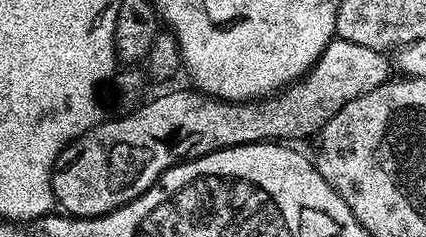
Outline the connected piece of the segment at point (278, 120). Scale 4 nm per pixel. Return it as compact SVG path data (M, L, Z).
M335 38L325 47L316 64L293 83L285 85L276 94L270 94L260 102L246 100L218 100L215 96L207 96L204 92L165 92L162 96L154 95L142 106L125 115L118 115L115 120L102 119L91 130L87 130L79 138L75 138L61 151L57 164L53 168L53 199L61 204L70 216L102 216L130 204L139 194L157 183L159 177L176 164L184 164L187 160L198 160L220 148L234 148L240 144L256 144L258 142L297 142L308 136L316 137L359 94L367 90L375 90L375 86L384 84L391 76L391 60L384 51L367 46L359 46L355 42L347 42Z

